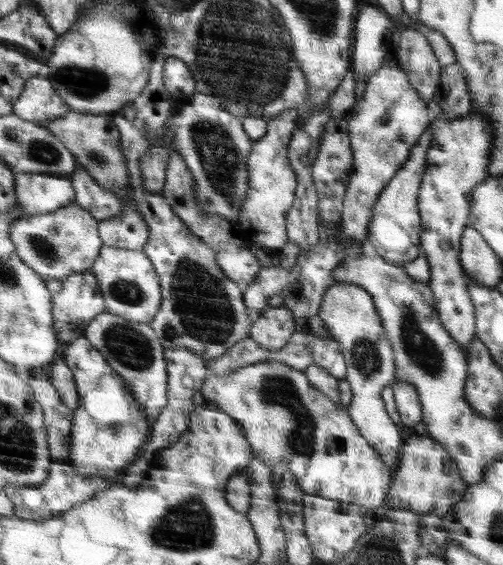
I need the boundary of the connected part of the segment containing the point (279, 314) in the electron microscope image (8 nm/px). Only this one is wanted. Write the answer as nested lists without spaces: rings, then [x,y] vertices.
[[[267,307],[259,314],[249,337],[265,351],[283,348],[298,331],[295,315],[287,307]]]

